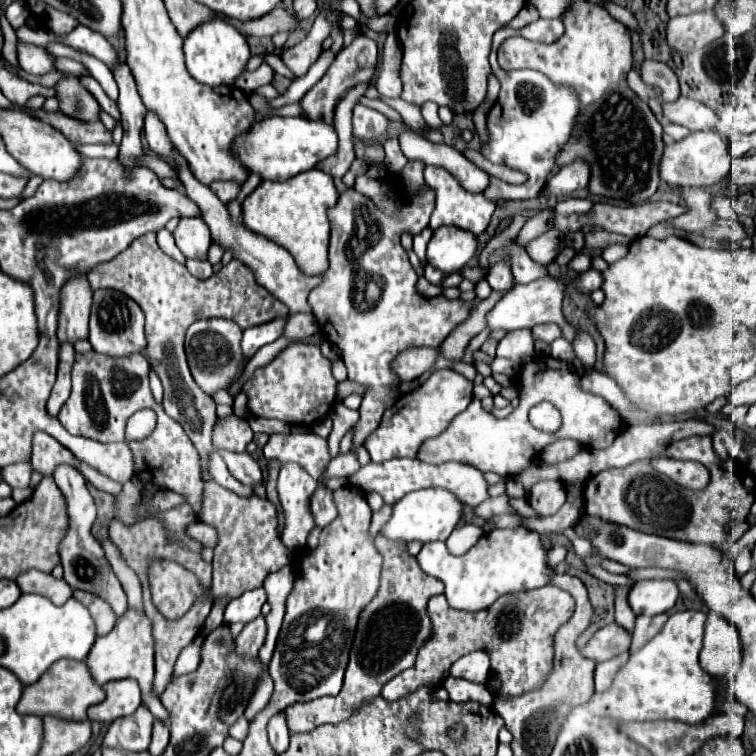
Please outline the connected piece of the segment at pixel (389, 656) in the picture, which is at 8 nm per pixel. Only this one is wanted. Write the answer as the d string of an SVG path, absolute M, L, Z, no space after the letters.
M382 535L376 537L374 545L384 559L380 587L376 597L360 611L356 635L350 649L350 661L344 675L344 687L336 697L320 697L286 707L284 715L288 729L294 733L310 731L322 723L340 723L350 717L350 713L354 713L364 701L380 695L380 689L386 681L414 665L418 647L430 635L426 603L432 595L444 593L444 585L438 579L422 573L416 557L406 551L406 545L384 541Z

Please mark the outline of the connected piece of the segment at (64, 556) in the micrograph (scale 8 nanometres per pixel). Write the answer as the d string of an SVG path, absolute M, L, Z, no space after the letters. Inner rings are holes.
M62 465L62 469L58 469L58 473L54 473L54 481L60 487L62 495L66 497L66 505L68 505L68 533L60 543L60 559L62 559L62 567L64 567L64 579L72 589L84 589L90 591L98 597L102 597L104 601L110 603L110 607L114 609L116 615L122 615L126 611L126 593L118 581L118 577L114 575L108 559L104 557L104 549L102 545L92 537L90 529L92 523L96 519L96 505L92 501L92 495L86 489L86 481L80 473L74 473L74 469L66 469Z

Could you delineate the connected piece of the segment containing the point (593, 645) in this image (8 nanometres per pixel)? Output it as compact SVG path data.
M610 623L606 627L598 629L592 635L592 639L580 649L580 653L584 657L592 657L600 663L600 661L606 661L606 659L612 659L612 657L620 655L622 651L628 651L630 649L630 639L632 639L630 633L626 633L616 623Z

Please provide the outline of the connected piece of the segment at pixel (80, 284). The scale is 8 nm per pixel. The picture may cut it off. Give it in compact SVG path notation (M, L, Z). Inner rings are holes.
M76 277L66 285L62 291L62 317L58 321L58 339L62 343L74 345L80 339L88 339L88 317L90 317L90 307L92 307L92 289L86 277Z

